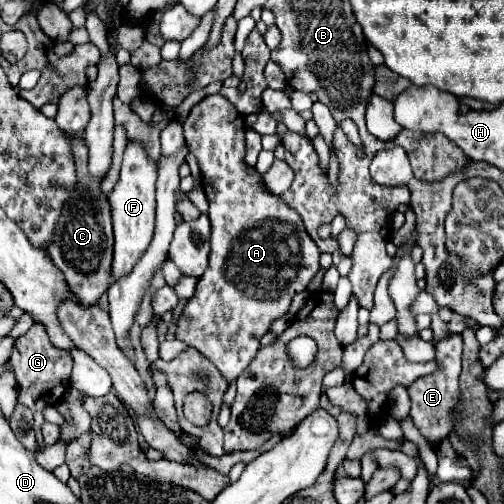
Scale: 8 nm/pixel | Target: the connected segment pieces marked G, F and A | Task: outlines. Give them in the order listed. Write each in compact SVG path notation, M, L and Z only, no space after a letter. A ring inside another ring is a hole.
M34 324L28 334L16 340L10 362L16 372L16 382L18 382L18 402L28 406L34 414L34 424L36 424L36 438L40 434L40 428L44 424L44 410L48 406L54 406L64 398L64 392L70 388L70 372L72 372L72 356L58 352L48 340L48 334L40 324Z
M130 140L124 152L120 178L110 192L108 200L112 206L112 220L114 220L114 260L112 260L112 280L120 280L120 276L128 276L132 272L136 260L148 250L148 244L154 236L154 216L156 216L156 162L148 158L140 142Z
M222 94L206 96L184 120L184 138L190 152L198 158L202 188L210 202L212 252L208 270L198 280L194 296L188 300L178 318L176 338L210 358L228 384L238 380L240 372L248 368L260 348L260 338L268 332L272 320L278 320L288 312L292 298L306 290L320 268L320 250L304 230L300 216L288 208L280 196L270 194L260 182L260 174L244 164L244 132L244 116ZM280 252L288 252L288 262L280 260Z

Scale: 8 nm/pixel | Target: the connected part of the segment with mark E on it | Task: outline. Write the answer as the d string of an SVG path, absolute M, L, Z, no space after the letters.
M454 334L448 340L438 342L436 346L436 360L440 364L440 368L428 376L418 378L410 388L410 400L412 400L412 410L410 410L410 418L414 422L414 426L420 430L420 434L430 440L432 444L436 444L438 440L446 438L454 426L452 418L450 418L450 410L456 408L458 398L460 398L460 390L458 390L458 376L460 376L460 356L462 356L462 336Z

